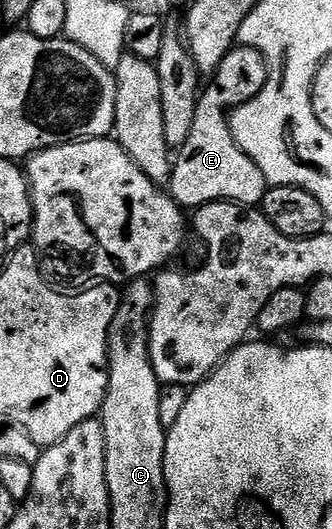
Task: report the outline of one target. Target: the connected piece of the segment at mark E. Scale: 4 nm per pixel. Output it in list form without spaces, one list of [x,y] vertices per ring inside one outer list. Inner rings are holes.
[[[235,47],[230,50],[218,70],[209,78],[210,86],[207,89],[205,86],[201,90],[196,107],[196,119],[192,123],[188,143],[184,143],[177,150],[174,170],[168,186],[170,196],[174,198],[176,204],[182,206],[183,210],[193,211],[213,201],[233,201],[235,205],[247,207],[261,206],[268,186],[260,167],[256,167],[256,163],[252,163],[252,159],[248,159],[248,155],[244,155],[244,151],[236,143],[230,130],[230,112],[240,105],[256,99],[267,79],[266,56],[255,49]]]

